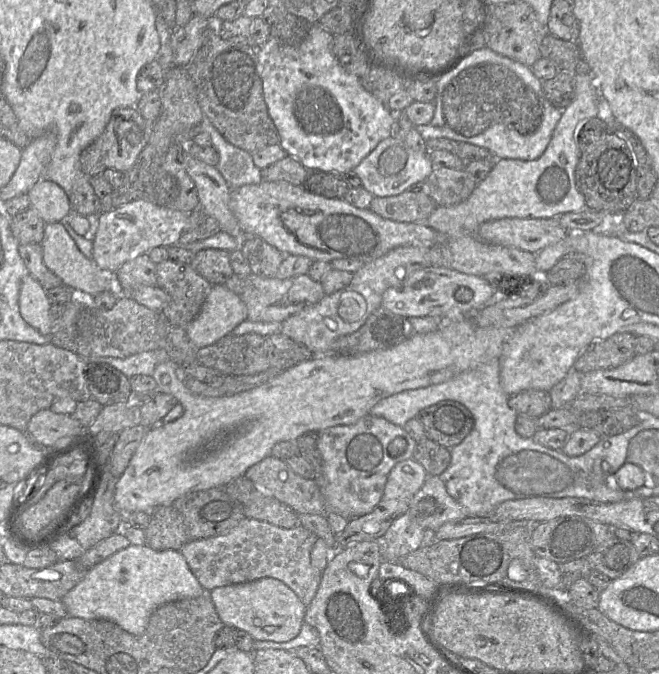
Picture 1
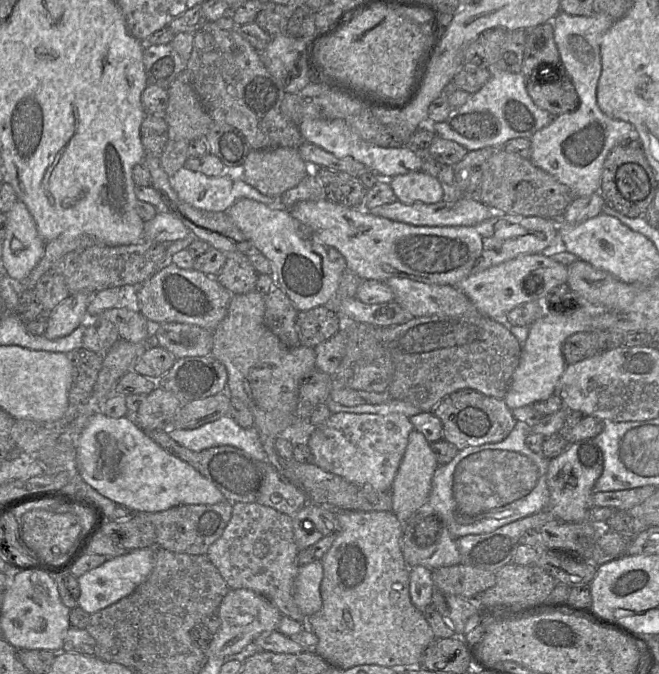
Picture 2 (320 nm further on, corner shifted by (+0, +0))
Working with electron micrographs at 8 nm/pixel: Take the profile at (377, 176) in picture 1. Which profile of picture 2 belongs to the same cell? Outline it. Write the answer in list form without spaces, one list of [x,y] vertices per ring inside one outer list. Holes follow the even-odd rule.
[[[423,171],[396,175],[387,179],[397,200],[405,204],[434,204],[443,200],[444,192],[437,177]]]

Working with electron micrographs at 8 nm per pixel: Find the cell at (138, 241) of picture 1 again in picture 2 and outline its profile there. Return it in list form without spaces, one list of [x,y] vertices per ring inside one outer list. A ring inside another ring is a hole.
[[[183,166],[169,179],[179,199],[195,208],[226,212],[236,202],[233,179],[228,174],[211,177]]]

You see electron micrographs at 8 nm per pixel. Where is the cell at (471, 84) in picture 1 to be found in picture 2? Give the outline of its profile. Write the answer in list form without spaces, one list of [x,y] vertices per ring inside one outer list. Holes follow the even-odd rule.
[[[488,113],[452,114],[449,123],[457,133],[469,139],[489,138],[496,134],[496,122]]]

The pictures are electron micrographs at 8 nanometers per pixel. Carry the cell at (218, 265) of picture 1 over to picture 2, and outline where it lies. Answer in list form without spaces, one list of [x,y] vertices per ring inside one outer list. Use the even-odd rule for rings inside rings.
[[[227,252],[223,268],[215,277],[232,295],[255,290],[258,273],[250,263],[247,253]]]

